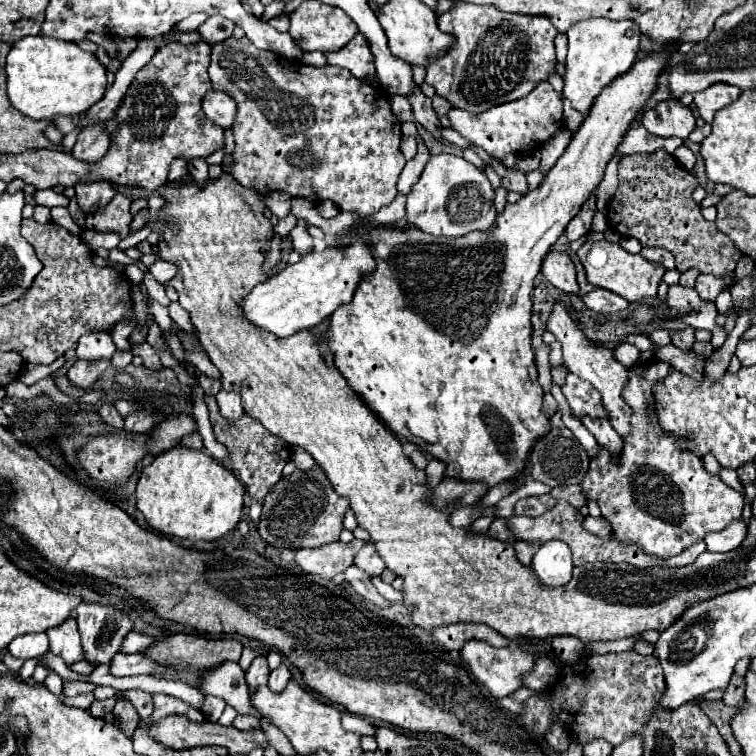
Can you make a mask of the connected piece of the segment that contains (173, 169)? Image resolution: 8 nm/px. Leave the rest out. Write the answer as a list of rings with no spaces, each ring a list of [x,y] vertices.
[[[182,158],[174,160],[170,166],[168,180],[175,181],[180,179],[183,175],[185,175],[188,172],[188,169],[186,168],[187,165],[188,163]]]

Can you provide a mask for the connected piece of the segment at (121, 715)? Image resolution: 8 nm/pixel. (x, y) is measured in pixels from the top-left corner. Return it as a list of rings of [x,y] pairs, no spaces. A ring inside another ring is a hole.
[[[119,698],[117,704],[115,704],[115,708],[113,708],[113,712],[121,720],[121,730],[131,738],[133,730],[135,730],[135,724],[139,722],[139,714],[133,708],[133,704],[129,704],[129,700],[125,700],[125,698]]]

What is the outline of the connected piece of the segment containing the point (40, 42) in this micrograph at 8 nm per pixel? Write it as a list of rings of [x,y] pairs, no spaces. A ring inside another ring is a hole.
[[[43,34],[25,36],[21,42],[15,42],[7,56],[5,72],[11,104],[33,120],[81,114],[99,102],[107,88],[107,68],[95,54],[83,52],[75,42],[55,40]]]

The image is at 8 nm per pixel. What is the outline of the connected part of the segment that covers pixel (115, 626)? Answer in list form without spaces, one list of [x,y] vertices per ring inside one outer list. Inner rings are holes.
[[[79,604],[77,624],[81,642],[85,646],[85,660],[93,664],[111,662],[119,652],[125,636],[133,632],[133,620],[129,614],[101,604]]]

